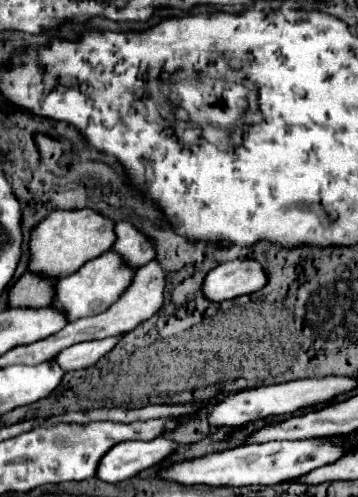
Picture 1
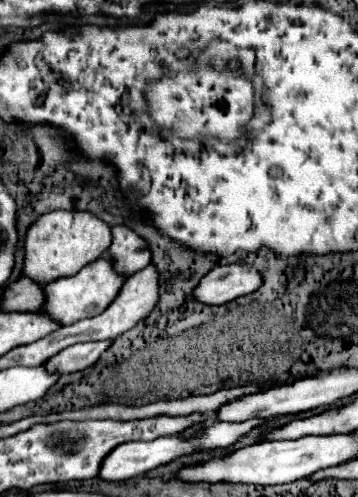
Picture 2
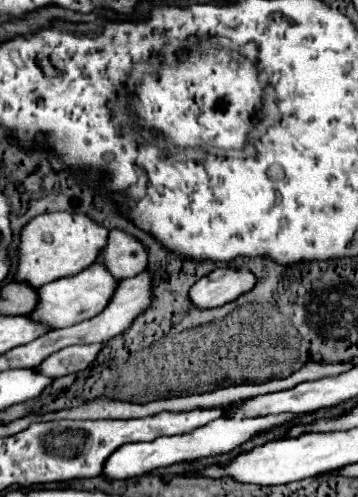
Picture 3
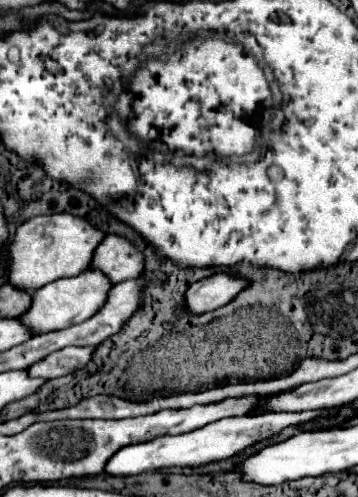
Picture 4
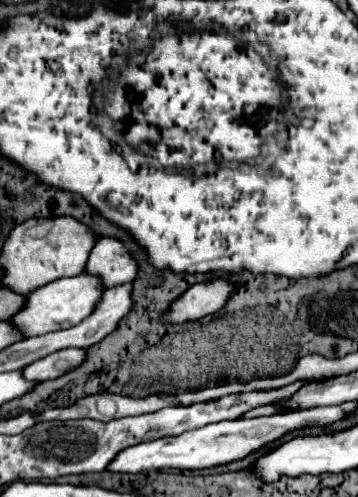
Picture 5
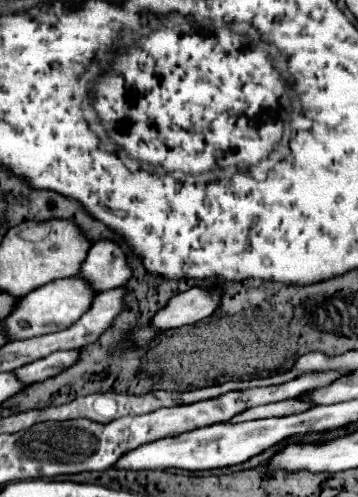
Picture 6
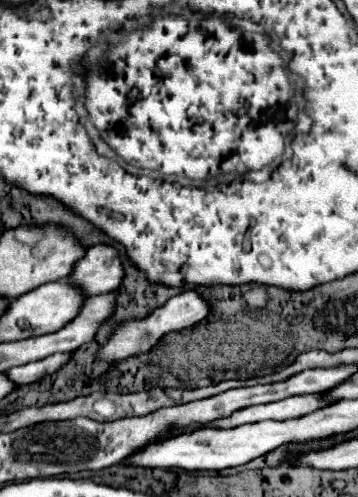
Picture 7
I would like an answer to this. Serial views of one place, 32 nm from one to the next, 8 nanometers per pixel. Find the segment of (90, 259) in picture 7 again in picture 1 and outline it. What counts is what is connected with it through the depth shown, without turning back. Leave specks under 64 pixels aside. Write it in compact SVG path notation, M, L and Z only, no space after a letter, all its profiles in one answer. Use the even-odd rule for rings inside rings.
M122 220L116 224L116 244L112 246L112 250L120 252L124 256L124 260L128 260L128 264L132 264L134 268L144 266L148 260L156 258L156 246L154 242L142 234L134 224Z

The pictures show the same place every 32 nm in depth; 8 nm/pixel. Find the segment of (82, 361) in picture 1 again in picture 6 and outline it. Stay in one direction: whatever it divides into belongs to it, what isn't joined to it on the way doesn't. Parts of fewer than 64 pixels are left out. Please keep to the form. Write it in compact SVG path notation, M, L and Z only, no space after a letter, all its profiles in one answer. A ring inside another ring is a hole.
M62 350L62 352L54 352L46 358L40 358L24 368L14 370L16 376L20 376L26 384L34 384L34 382L42 382L48 378L58 376L62 370L70 368L72 364L76 364L80 360L80 350Z

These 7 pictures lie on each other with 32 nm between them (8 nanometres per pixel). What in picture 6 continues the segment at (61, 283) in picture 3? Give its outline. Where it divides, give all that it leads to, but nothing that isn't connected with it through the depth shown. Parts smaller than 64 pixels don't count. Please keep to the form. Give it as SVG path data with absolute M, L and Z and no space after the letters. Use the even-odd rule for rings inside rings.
M80 276L48 282L36 290L32 290L30 294L26 294L22 298L24 304L20 304L20 308L16 308L16 312L12 312L12 316L8 316L8 320L4 320L4 324L8 324L8 332L12 332L12 336L16 336L16 338L32 338L32 336L50 334L56 330L64 330L64 328L72 326L76 320L80 320L90 310L96 294L98 292L94 292L90 288L88 280L80 278Z

